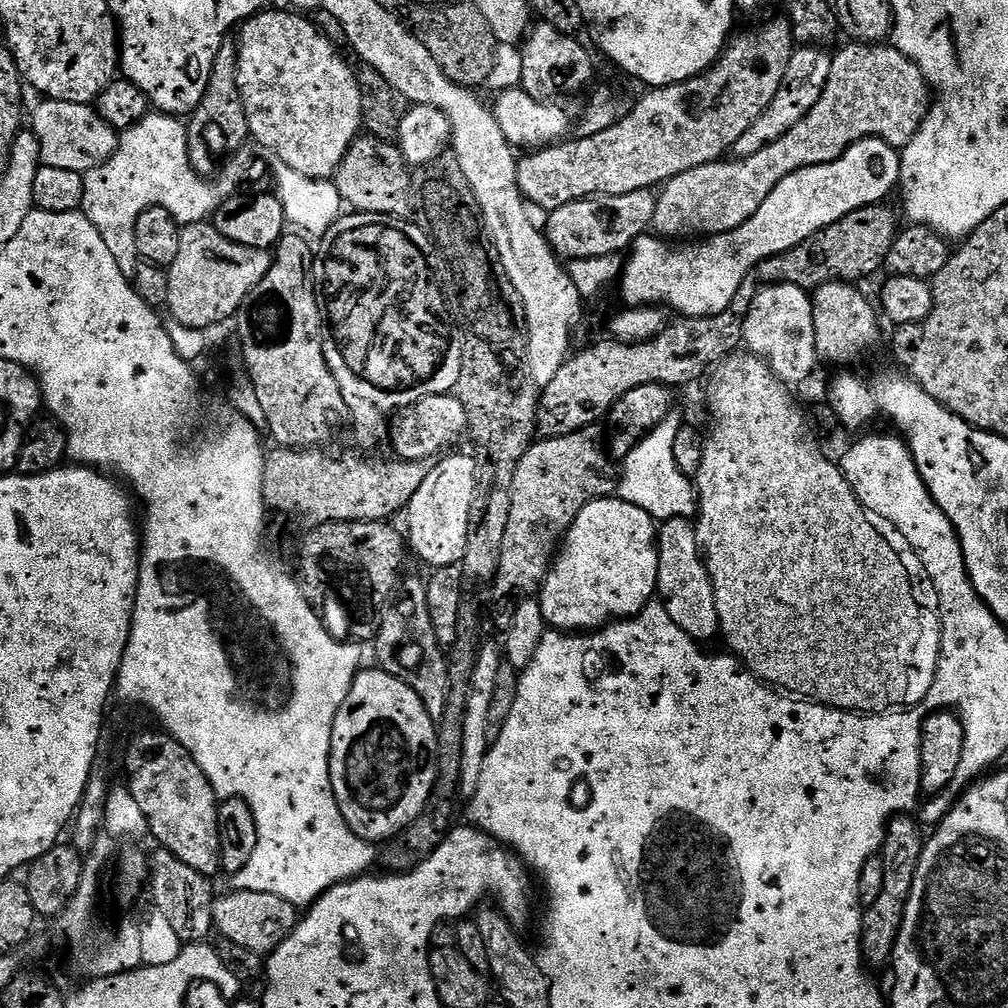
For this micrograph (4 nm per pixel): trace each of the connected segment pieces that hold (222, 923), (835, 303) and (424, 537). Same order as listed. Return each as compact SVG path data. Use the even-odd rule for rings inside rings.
M228 890L225 896L217 895L212 902L212 923L223 939L234 942L251 952L270 954L285 940L298 923L297 905L278 898L278 894L266 894L258 890Z
M837 282L823 284L821 288L811 293L816 350L821 361L852 364L863 352L870 351L880 340L881 317L874 304L872 309L871 302L856 288L859 287L852 282Z
M475 455L447 456L437 459L432 464L430 474L426 474L426 482L422 482L416 493L408 497L406 509L407 543L411 551L412 548L416 551L417 558L425 560L433 569L463 561L468 545L468 526L474 519L474 509L478 504Z

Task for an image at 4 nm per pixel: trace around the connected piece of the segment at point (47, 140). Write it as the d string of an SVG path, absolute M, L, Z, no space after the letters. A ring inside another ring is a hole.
M47 98L39 102L41 104L32 112L30 130L38 138L41 165L83 174L102 166L114 155L117 129L110 127L93 105Z

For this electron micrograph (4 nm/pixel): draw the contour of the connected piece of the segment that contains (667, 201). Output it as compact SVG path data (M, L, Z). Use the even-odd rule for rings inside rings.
M848 42L848 45L840 53L835 53L832 56L830 78L826 78L826 90L822 90L822 98L818 98L818 106L814 106L814 110L810 110L810 114L806 114L806 118L802 118L802 122L798 122L798 126L794 126L794 130L790 130L785 136L778 138L778 142L766 146L766 150L758 150L758 154L752 154L743 158L725 158L714 164L698 166L694 170L686 170L682 174L678 174L673 180L669 180L667 184L663 185L659 189L656 197L656 209L654 210L654 218L652 219L652 228L654 229L655 235L661 238L667 238L672 242L684 242L689 238L707 238L734 230L738 226L746 223L750 218L754 218L754 214L758 214L758 206L762 206L762 202L766 202L766 198L770 198L770 194L776 189L778 182L782 182L782 178L786 178L786 174L794 174L803 168L834 162L847 148L871 136L877 136L879 140L885 140L891 148L897 150L904 149L912 141L914 134L918 134L918 130L922 126L922 122L927 118L928 110L932 107L933 103L934 93L928 87L927 82L925 82L922 70L918 70L918 66L914 66L914 62L910 62L910 58L906 58L906 54L899 52L891 43Z

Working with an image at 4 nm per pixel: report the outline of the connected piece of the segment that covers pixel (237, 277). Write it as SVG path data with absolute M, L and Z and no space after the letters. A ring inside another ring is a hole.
M215 223L183 225L178 238L178 254L166 268L170 282L166 312L173 316L176 324L212 330L215 324L220 324L223 320L231 321L235 317L242 302L254 290L254 286L262 282L271 265L271 251L238 246L222 238Z

